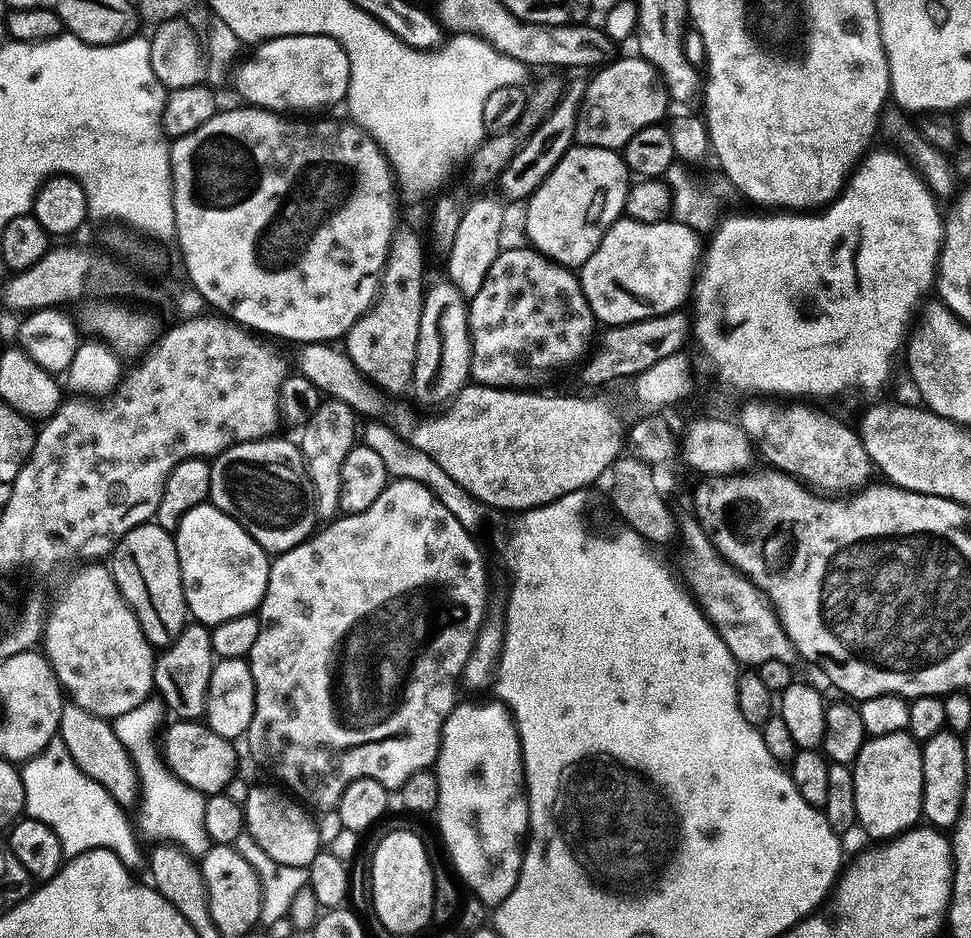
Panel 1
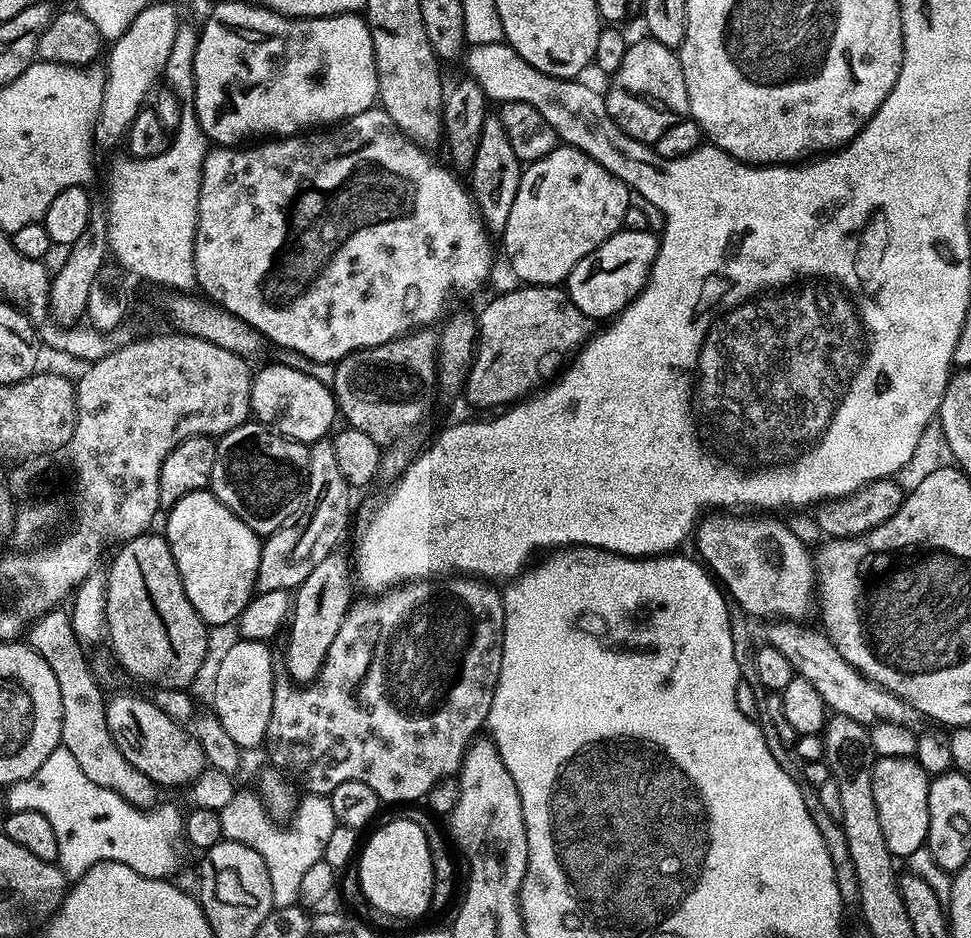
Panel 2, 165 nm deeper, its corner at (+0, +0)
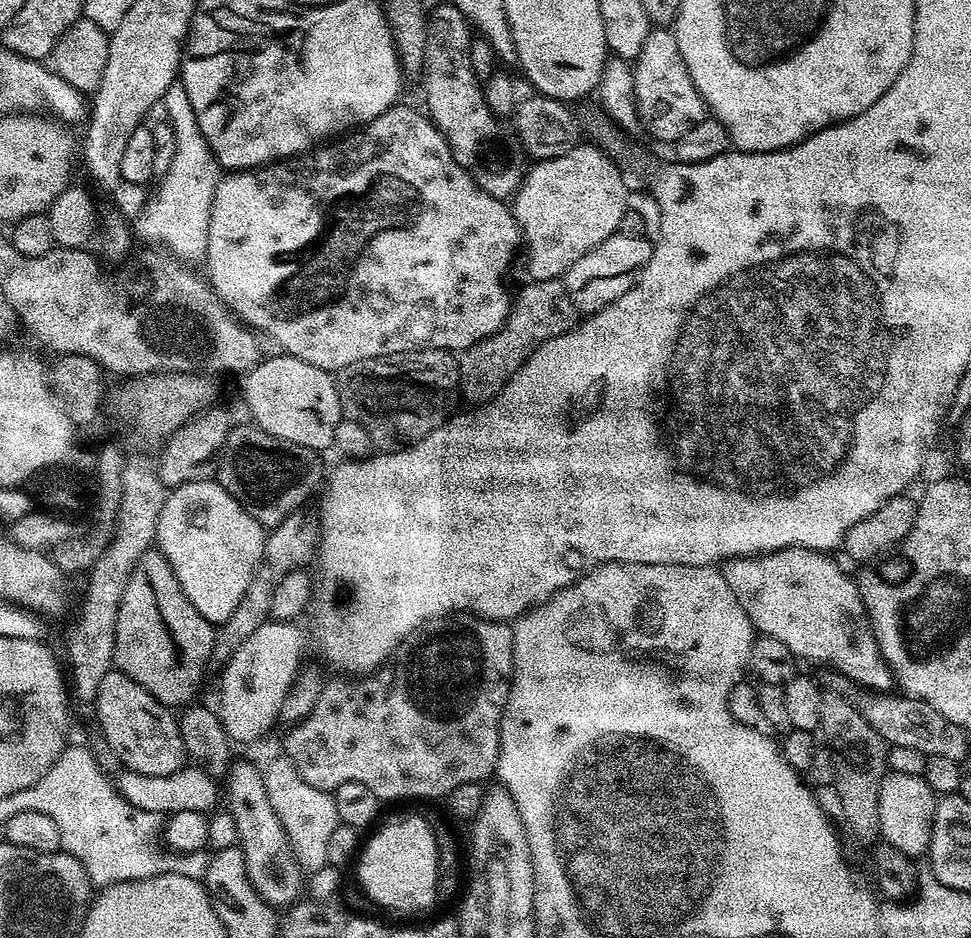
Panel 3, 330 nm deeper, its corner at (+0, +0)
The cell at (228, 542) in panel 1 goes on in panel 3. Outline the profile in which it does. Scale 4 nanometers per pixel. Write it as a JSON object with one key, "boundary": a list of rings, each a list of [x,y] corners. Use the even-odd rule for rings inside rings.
{"boundary":[[[215,479],[199,480],[171,489],[164,500],[162,514],[158,514],[155,543],[158,551],[170,562],[186,598],[213,625],[224,623],[234,606],[242,602],[246,586],[256,577],[256,567],[264,557],[264,537],[266,529]]]}

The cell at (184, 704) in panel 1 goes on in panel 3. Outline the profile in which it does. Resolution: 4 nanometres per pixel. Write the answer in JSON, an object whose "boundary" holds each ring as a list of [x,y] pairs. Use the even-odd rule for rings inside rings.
{"boundary":[[[237,759],[229,767],[226,773],[226,781],[228,780],[228,782],[225,786],[224,784],[222,786],[223,799],[224,796],[228,799],[226,811],[232,818],[234,836],[238,841],[238,847],[242,850],[242,854],[246,858],[246,874],[254,886],[254,890],[258,890],[261,898],[267,904],[271,904],[273,908],[284,910],[301,899],[302,893],[306,888],[306,876],[302,871],[301,864],[296,860],[296,856],[292,852],[290,838],[287,836],[282,822],[279,821],[278,814],[274,812],[274,807],[270,804],[270,797],[266,792],[263,771],[259,767],[256,769],[248,760],[239,760]]]}

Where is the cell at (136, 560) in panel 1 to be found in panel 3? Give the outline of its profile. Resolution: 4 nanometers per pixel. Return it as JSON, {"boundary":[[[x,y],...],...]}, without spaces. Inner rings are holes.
{"boundary":[[[158,550],[144,552],[142,558],[138,558],[126,582],[126,590],[118,606],[116,641],[114,642],[115,667],[139,686],[144,687],[165,707],[176,710],[187,705],[193,699],[191,696],[199,690],[200,679],[204,676],[204,667],[207,669],[212,659],[212,647],[215,641],[216,628],[212,621],[198,614],[190,598],[186,598],[170,562]]]}

